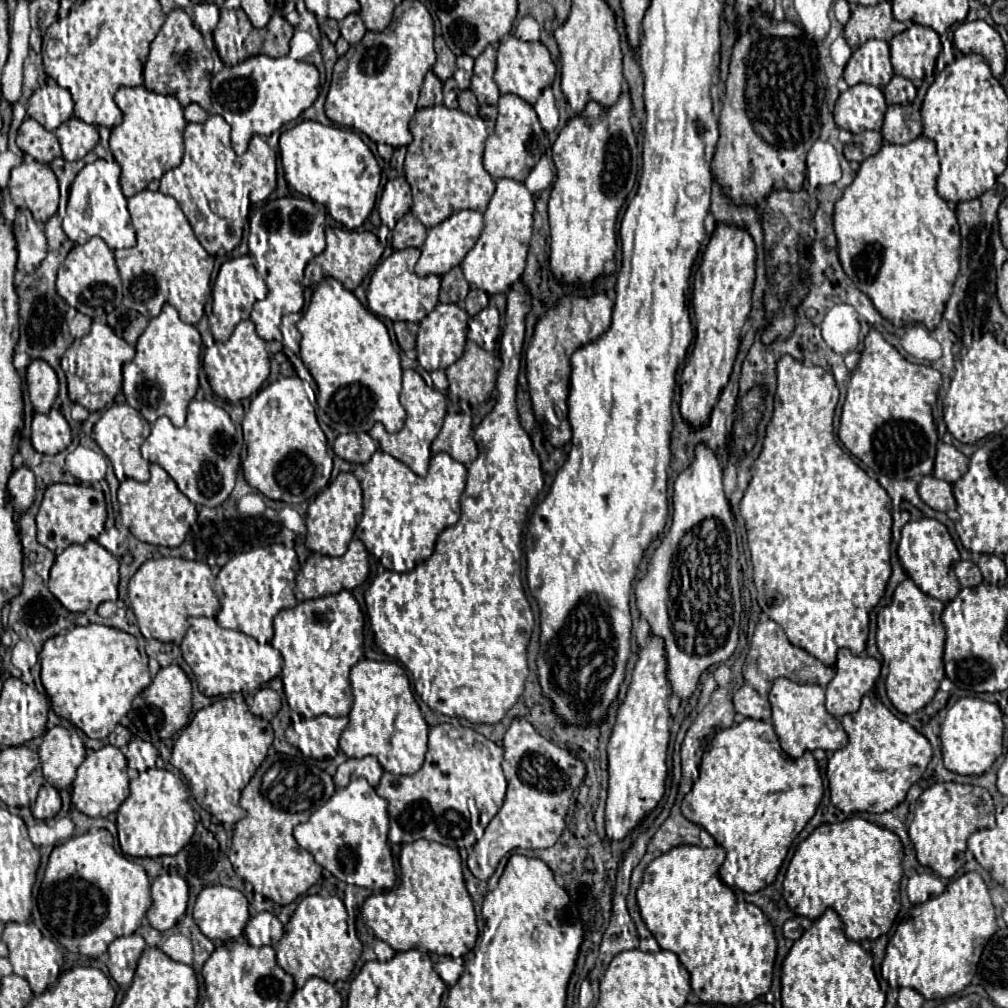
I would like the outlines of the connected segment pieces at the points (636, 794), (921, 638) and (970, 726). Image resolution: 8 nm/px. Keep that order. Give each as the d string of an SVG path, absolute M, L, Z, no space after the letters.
M649 637L647 647L639 651L639 661L633 669L633 679L627 691L625 701L619 705L617 723L613 727L607 757L609 757L609 787L607 787L607 803L605 803L605 831L611 841L625 839L661 801L665 793L667 781L667 745L669 745L669 709L667 701L671 697L671 687L667 681L667 661L663 641L657 637Z
M905 579L893 595L891 605L877 615L877 647L889 668L885 679L887 697L903 715L913 715L923 709L937 693L943 671L945 633L941 625L943 603L925 595L911 579Z
M963 697L949 711L941 725L941 751L945 767L959 775L983 775L1003 753L1003 713L997 703L979 697Z

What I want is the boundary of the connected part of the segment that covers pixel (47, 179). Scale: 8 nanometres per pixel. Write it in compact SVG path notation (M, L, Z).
M25 159L11 171L9 195L17 209L27 207L37 225L45 223L57 213L59 185L55 173L45 163Z

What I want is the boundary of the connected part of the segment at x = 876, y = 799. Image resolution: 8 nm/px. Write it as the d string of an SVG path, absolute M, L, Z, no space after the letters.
M865 695L857 713L845 715L841 725L849 737L847 747L828 759L827 779L831 803L849 813L885 813L899 805L909 787L917 783L931 761L933 747L907 721L897 719L875 695Z

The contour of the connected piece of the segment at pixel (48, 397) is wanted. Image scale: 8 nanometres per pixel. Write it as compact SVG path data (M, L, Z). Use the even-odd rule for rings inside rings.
M31 361L27 367L27 391L35 413L49 413L59 391L57 375L45 361Z

